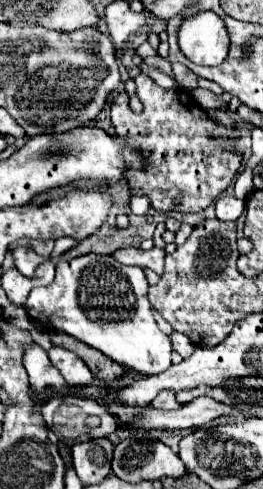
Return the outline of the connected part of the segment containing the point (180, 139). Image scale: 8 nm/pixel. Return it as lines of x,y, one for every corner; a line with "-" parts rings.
146,74
136,76
136,96
144,104
142,114
130,110
130,96
126,92
116,94
110,114
116,134
144,158
144,168
128,168
126,180
132,196
148,196
154,210
160,212
200,212
208,208
218,194
222,194
234,176
238,174
244,158
244,150
238,144
222,144
216,138
226,136
230,140
240,138
234,126
222,126
214,122
200,104
180,88
164,90
154,84

